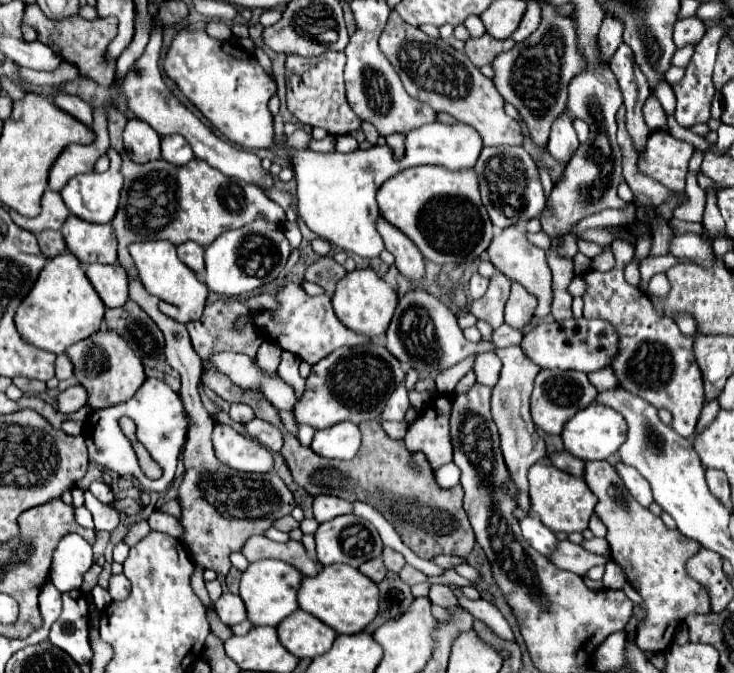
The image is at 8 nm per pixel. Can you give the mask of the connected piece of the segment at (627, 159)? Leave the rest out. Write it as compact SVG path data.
M621 107L617 111L617 143L621 147L623 153L623 179L627 181L627 185L631 187L635 199L635 205L651 205L657 207L661 205L665 199L669 199L671 191L657 183L655 179L641 175L637 169L637 153L633 151L633 143L629 143L629 133L625 129L625 107Z

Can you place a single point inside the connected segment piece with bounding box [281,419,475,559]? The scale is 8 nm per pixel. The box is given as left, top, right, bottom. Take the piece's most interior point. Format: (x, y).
(430, 521)

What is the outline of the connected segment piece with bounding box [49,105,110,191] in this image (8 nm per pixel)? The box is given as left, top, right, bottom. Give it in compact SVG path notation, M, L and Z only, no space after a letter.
M108 105L103 106L103 118L99 118L99 124L92 124L95 129L96 139L87 147L67 147L59 159L55 161L55 167L49 173L49 189L61 191L73 175L89 173L95 167L95 161L107 153L110 147L110 139L107 130L107 109Z

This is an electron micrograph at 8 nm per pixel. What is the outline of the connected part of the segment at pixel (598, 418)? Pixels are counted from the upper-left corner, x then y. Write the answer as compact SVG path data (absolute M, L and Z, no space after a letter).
M591 403L585 411L579 411L563 429L561 433L565 449L583 459L583 461L595 461L595 459L609 459L627 439L627 423L621 413L617 413L613 407L607 407L603 403Z

